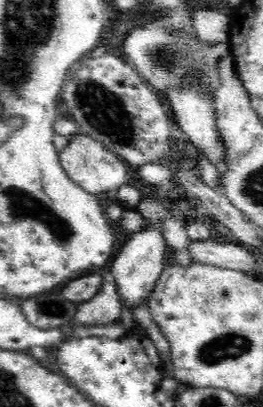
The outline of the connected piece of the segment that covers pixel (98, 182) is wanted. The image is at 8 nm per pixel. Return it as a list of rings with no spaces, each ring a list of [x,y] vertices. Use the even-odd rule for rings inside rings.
[[[79,131],[70,135],[69,145],[59,152],[60,164],[65,168],[67,175],[85,191],[93,195],[97,193],[109,193],[119,189],[121,185],[127,184],[132,178],[127,174],[125,163],[116,153],[107,149],[102,141],[97,141],[90,135]]]

